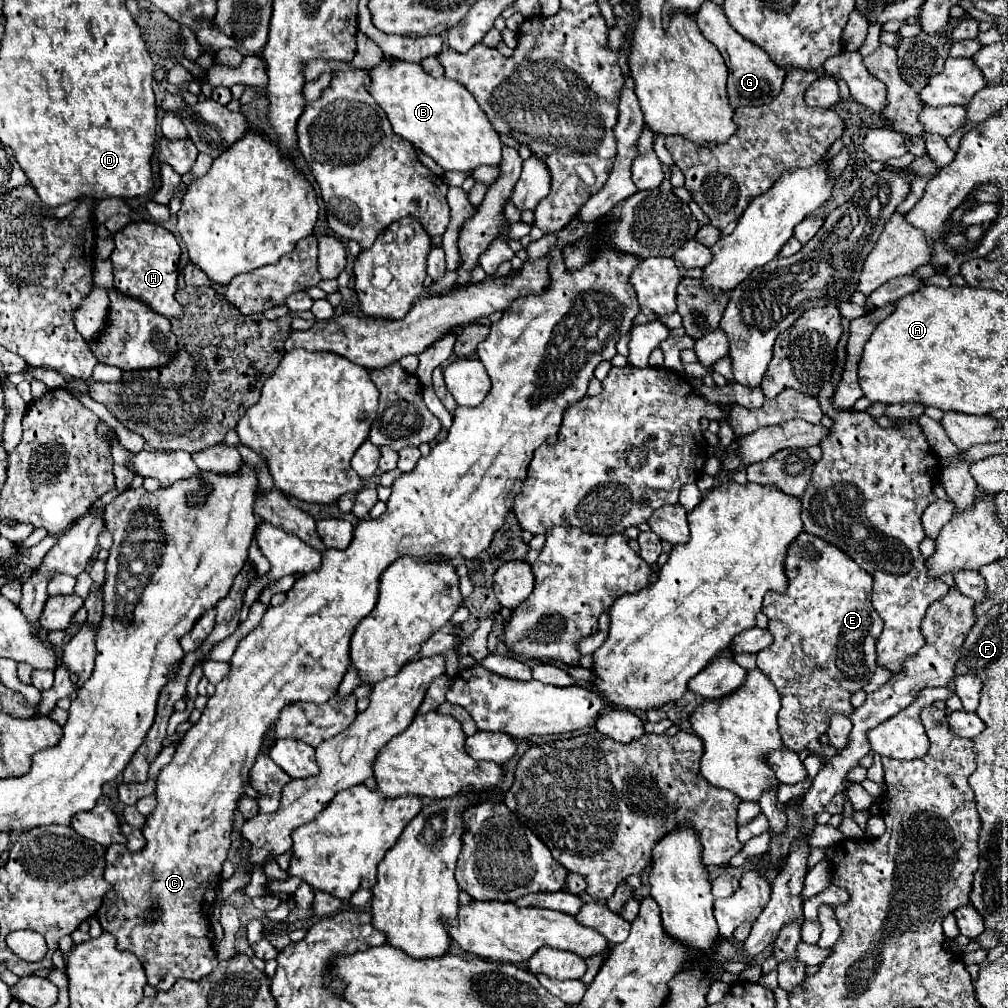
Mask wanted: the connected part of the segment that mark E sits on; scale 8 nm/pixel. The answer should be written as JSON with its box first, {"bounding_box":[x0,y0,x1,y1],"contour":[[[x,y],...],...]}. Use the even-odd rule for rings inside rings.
{"bounding_box":[758,533,884,759],"contour":[[[812,533],[798,537],[786,557],[786,575],[788,589],[778,595],[770,591],[764,597],[764,613],[770,623],[768,629],[774,633],[774,643],[758,653],[758,667],[770,679],[770,683],[782,695],[782,709],[778,713],[778,731],[786,747],[794,753],[810,749],[824,759],[834,755],[834,749],[824,749],[818,743],[818,737],[828,729],[830,717],[834,713],[850,715],[850,695],[862,689],[876,669],[876,639],[884,627],[884,621],[876,615],[876,609],[870,605],[872,583],[868,571],[862,571],[854,559],[850,559],[838,547],[832,547],[824,539]]]}

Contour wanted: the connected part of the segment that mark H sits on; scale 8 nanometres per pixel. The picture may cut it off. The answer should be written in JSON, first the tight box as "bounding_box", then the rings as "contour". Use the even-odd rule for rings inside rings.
{"bounding_box":[110,223,184,319],"contour":[[[130,223],[114,235],[114,251],[110,255],[114,271],[114,287],[118,293],[146,303],[152,311],[172,319],[182,317],[184,311],[176,303],[176,279],[178,279],[178,259],[180,245],[176,237],[156,223]]]}

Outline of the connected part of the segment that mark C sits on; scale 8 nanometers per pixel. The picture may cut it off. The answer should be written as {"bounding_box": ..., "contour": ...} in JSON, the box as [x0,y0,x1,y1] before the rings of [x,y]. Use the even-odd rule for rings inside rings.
{"bounding_box":[96,219,640,991],"contour":[[[572,219],[558,231],[558,243],[548,251],[552,259],[552,285],[542,295],[518,297],[504,311],[504,317],[490,327],[488,339],[478,345],[478,357],[492,379],[492,389],[484,403],[472,409],[456,407],[454,423],[446,439],[436,443],[430,455],[422,457],[412,471],[402,473],[392,483],[392,495],[384,515],[380,519],[360,521],[348,549],[324,551],[320,571],[306,573],[298,579],[288,591],[288,599],[278,607],[270,607],[256,631],[238,643],[230,659],[232,673],[216,685],[216,695],[208,697],[200,721],[184,735],[172,761],[158,775],[158,807],[148,815],[146,827],[142,829],[146,847],[136,853],[126,845],[108,847],[104,877],[112,883],[112,889],[104,895],[96,915],[102,929],[114,935],[118,947],[134,953],[142,961],[148,985],[154,989],[166,991],[178,979],[198,981],[218,965],[216,951],[206,937],[210,929],[208,913],[216,901],[222,863],[230,849],[232,817],[242,795],[242,785],[248,783],[248,771],[262,749],[264,733],[274,725],[280,709],[296,701],[324,703],[336,693],[350,665],[350,639],[354,629],[376,607],[378,579],[394,559],[402,555],[416,555],[418,559],[454,559],[462,555],[472,559],[490,545],[514,507],[514,495],[522,491],[532,453],[550,439],[550,433],[558,433],[564,411],[586,395],[596,365],[610,361],[616,355],[620,337],[632,329],[632,319],[640,313],[634,291],[628,285],[630,271],[640,263],[636,257],[602,245],[596,259],[582,269],[566,271],[562,263],[560,251],[578,241],[578,237],[590,235],[598,223],[584,225]]]}

